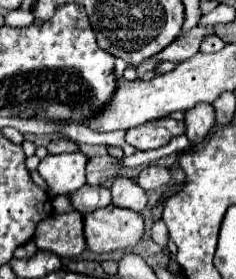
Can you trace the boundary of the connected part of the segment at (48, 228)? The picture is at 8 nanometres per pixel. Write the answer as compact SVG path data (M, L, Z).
M54 213L40 221L32 237L40 251L56 253L58 257L76 257L86 249L82 231L82 213Z

